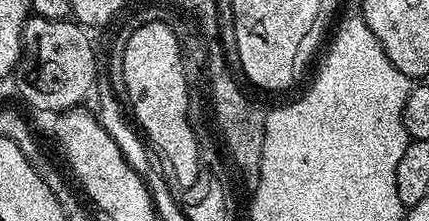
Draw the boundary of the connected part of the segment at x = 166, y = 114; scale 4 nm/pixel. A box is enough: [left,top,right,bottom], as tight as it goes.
[125,22,199,190]

